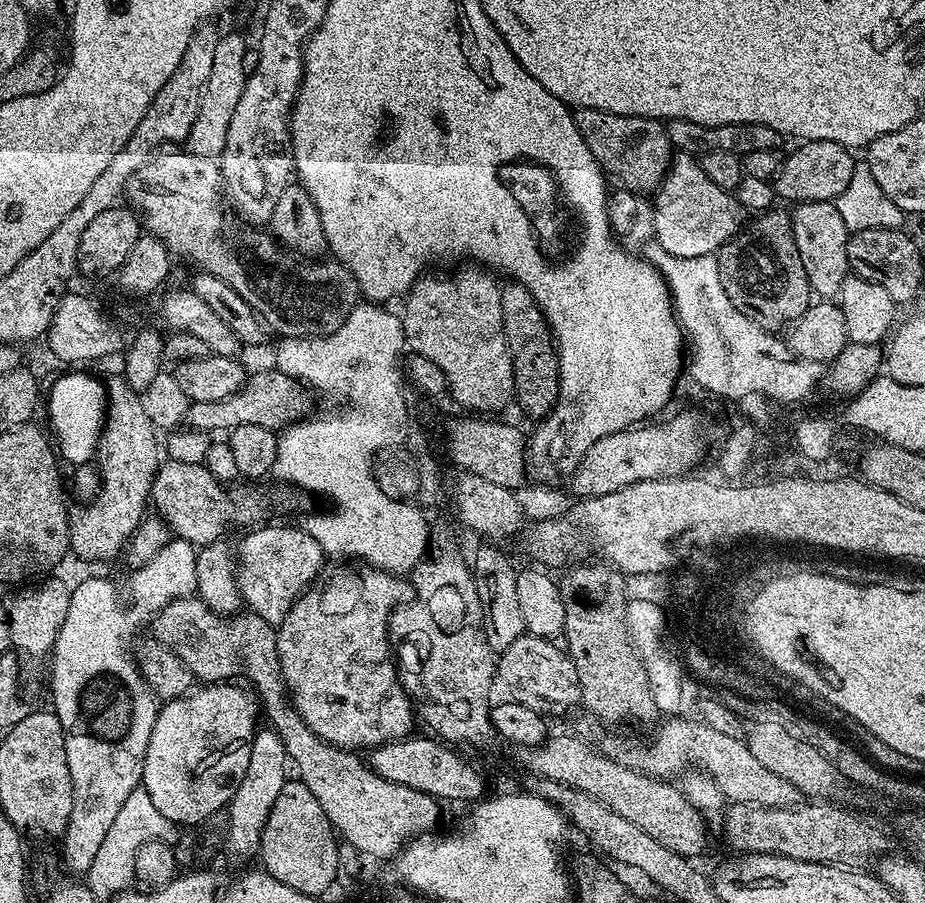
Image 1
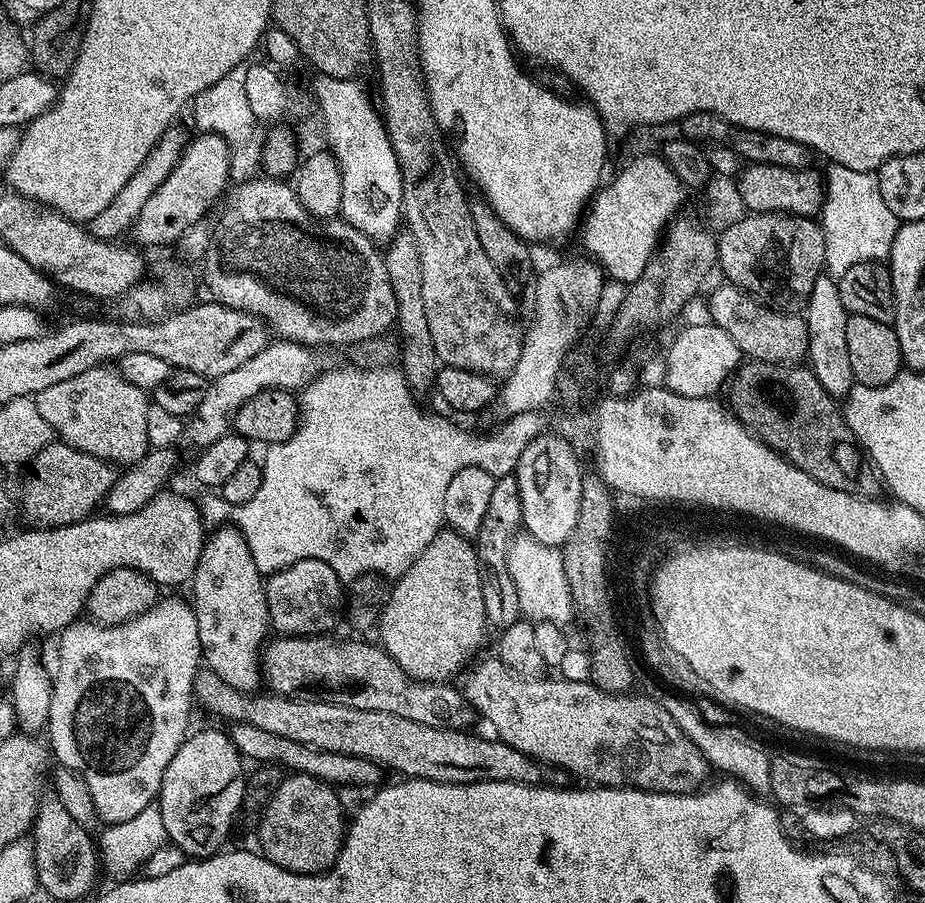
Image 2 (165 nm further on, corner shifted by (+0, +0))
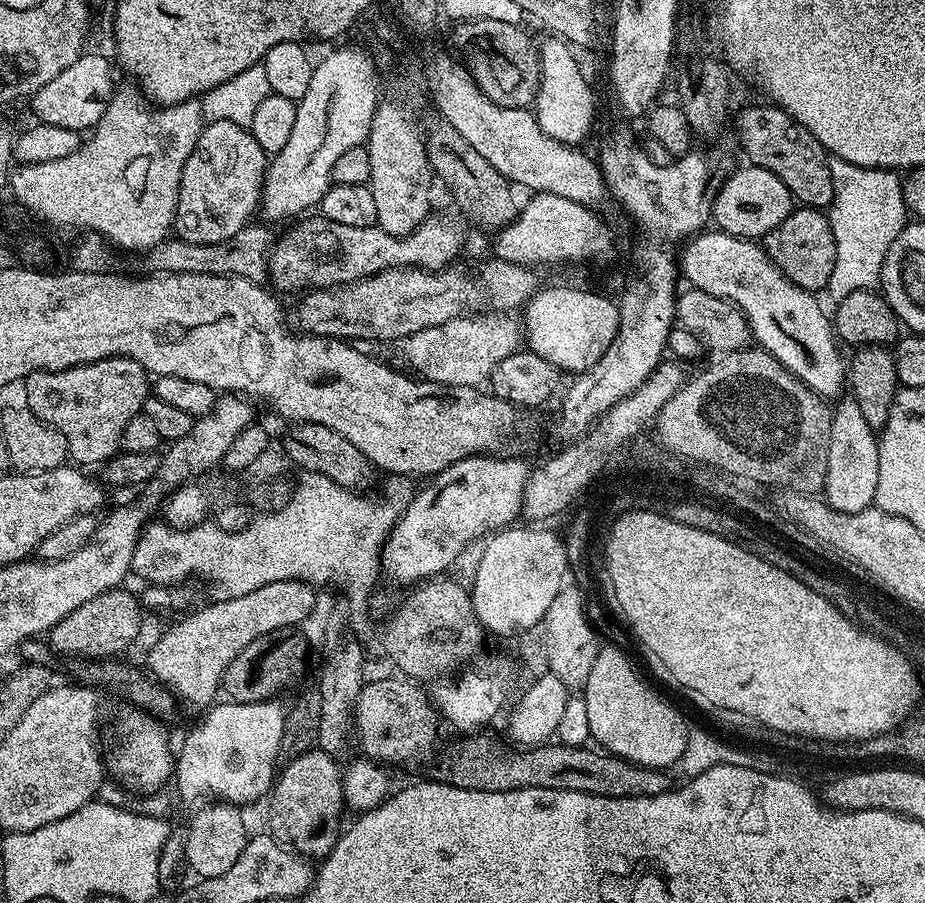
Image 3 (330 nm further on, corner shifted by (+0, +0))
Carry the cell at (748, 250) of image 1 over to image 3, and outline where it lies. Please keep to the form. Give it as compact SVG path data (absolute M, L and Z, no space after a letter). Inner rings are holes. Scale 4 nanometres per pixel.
M807 206L797 207L774 230L762 237L762 247L790 282L816 294L826 289L831 270L835 266L835 238L829 217L823 211Z

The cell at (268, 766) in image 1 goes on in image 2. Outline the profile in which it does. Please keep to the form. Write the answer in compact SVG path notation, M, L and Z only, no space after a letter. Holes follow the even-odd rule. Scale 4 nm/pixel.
M227 524L213 532L205 539L190 584L201 655L207 669L218 674L224 682L240 692L253 692L262 682L259 660L266 632L270 630L266 586L240 530Z

